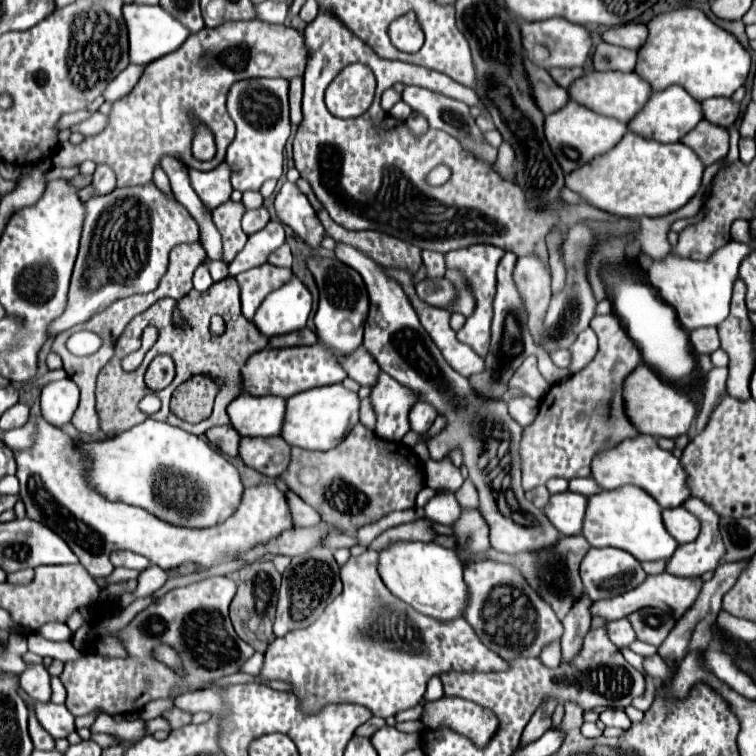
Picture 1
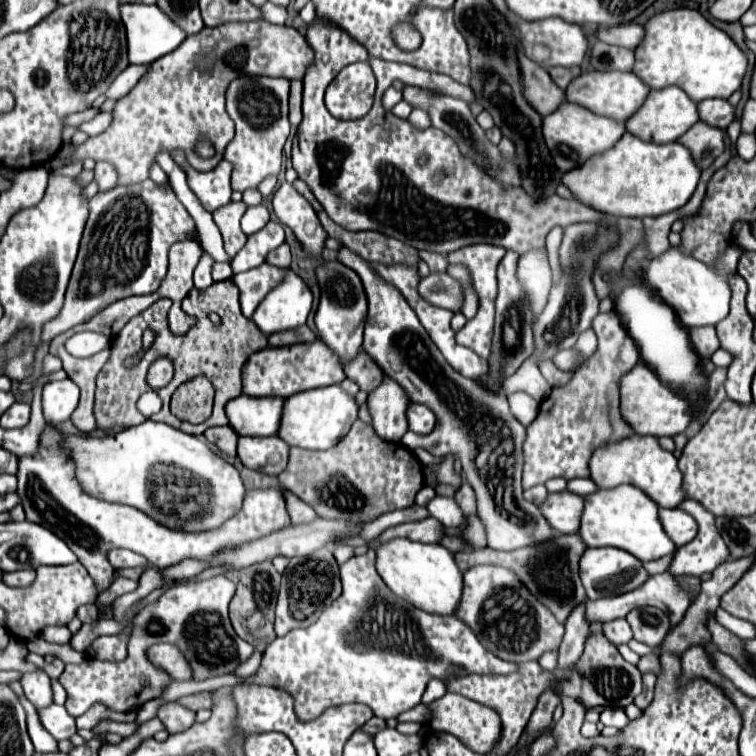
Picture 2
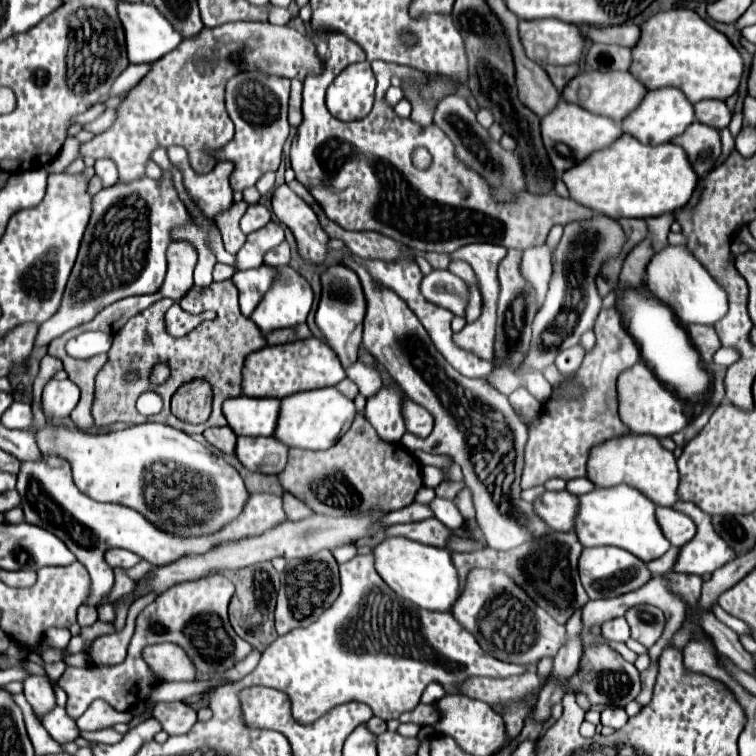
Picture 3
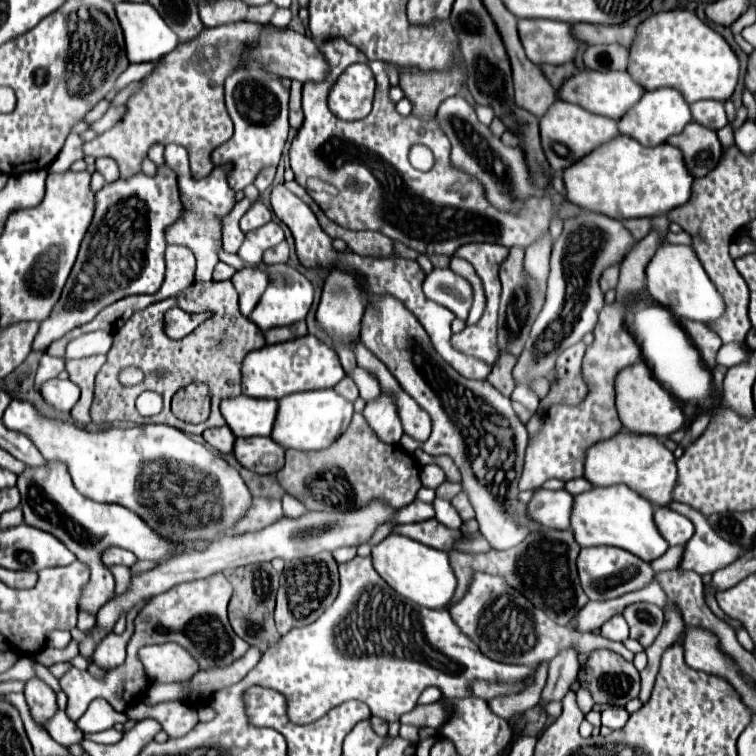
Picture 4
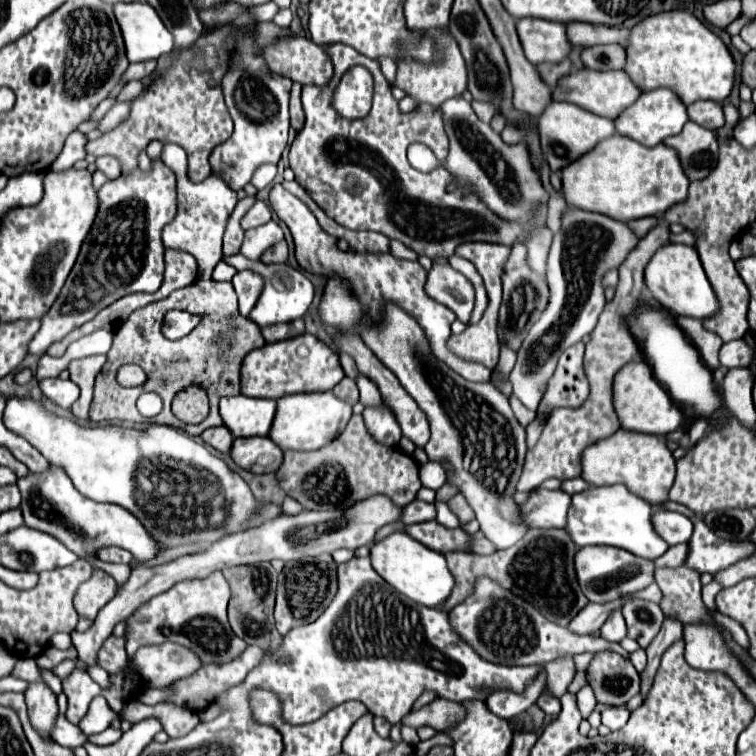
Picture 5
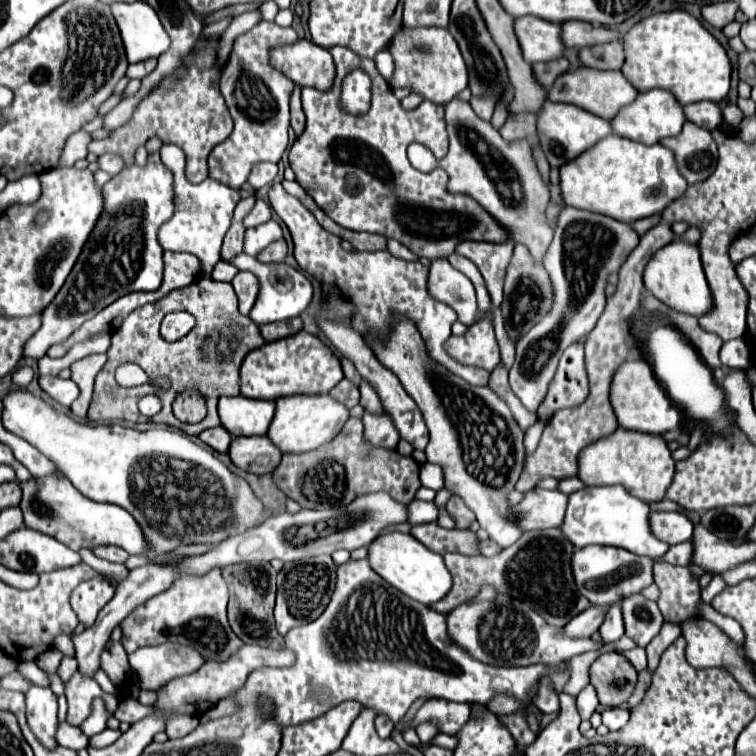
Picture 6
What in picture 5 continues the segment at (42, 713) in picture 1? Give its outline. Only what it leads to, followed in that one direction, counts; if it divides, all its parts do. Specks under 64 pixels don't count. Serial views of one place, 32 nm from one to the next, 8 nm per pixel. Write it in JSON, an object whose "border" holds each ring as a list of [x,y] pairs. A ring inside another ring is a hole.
{"border":[[[58,716],[56,728],[54,728],[54,732],[52,732],[52,738],[54,738],[54,742],[58,742],[60,746],[66,746],[66,748],[84,746],[86,740],[88,740],[88,738],[84,736],[84,732],[82,732],[78,726],[70,724],[64,716]]]}

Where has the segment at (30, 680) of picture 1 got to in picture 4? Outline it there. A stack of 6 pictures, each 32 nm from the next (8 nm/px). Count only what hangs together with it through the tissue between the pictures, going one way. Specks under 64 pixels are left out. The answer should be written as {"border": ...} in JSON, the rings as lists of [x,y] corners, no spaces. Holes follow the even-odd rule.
{"border":[[[34,678],[34,680],[28,680],[28,682],[26,682],[24,696],[26,696],[26,702],[28,702],[28,706],[30,706],[32,720],[34,720],[38,726],[46,728],[48,720],[50,720],[50,718],[56,714],[56,710],[58,710],[54,690],[52,690],[46,682]]]}

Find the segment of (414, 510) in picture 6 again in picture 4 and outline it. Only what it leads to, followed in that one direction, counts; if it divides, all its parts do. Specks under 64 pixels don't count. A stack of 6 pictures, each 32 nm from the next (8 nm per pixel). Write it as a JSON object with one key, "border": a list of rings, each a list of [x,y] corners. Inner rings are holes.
{"border":[[[414,500],[412,504],[400,508],[394,516],[394,522],[398,524],[412,524],[412,522],[424,522],[424,520],[430,520],[434,518],[434,508],[432,504],[426,504],[426,502],[420,502],[420,500]]]}

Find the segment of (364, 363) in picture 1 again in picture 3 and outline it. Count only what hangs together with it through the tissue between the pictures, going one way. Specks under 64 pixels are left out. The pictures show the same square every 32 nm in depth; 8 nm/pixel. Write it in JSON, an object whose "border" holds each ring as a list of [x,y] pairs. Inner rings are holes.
{"border":[[[360,362],[354,368],[348,368],[346,376],[356,382],[356,386],[360,388],[360,394],[364,398],[372,398],[382,388],[380,374],[372,372],[372,368],[364,368],[364,364],[360,364]]]}

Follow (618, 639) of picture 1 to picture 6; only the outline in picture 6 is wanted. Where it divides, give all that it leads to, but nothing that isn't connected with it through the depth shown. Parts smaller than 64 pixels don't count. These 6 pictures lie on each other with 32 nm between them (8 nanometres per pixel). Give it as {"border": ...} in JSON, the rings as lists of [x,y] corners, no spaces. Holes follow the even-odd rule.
{"border":[[[612,604],[606,610],[606,618],[600,626],[600,636],[604,642],[612,642],[624,636],[624,622],[622,622],[622,614],[620,614],[620,604]]]}

